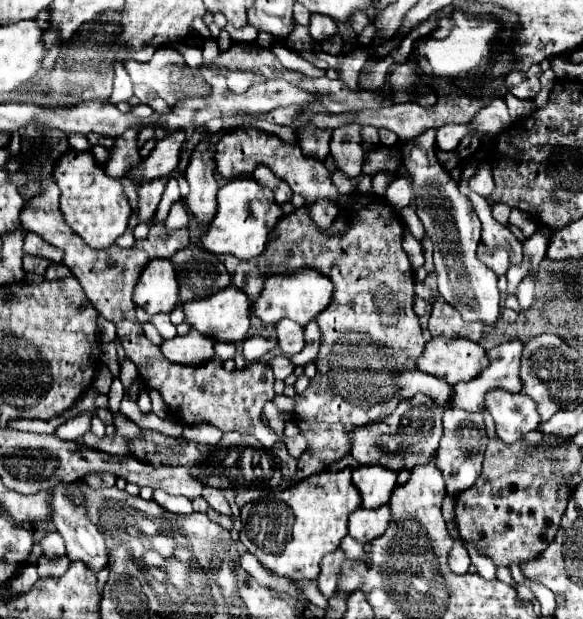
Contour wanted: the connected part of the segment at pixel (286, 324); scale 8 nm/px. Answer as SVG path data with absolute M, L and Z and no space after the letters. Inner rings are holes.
M281 319L277 323L279 349L287 355L295 355L303 349L303 327L291 319Z

